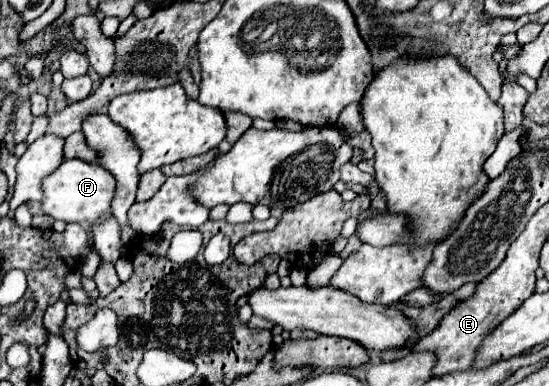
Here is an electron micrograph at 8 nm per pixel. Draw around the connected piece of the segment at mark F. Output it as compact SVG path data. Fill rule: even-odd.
M65 160L57 172L43 180L43 212L61 222L79 222L87 226L101 224L111 218L111 200L115 198L117 178L99 164L81 160Z

